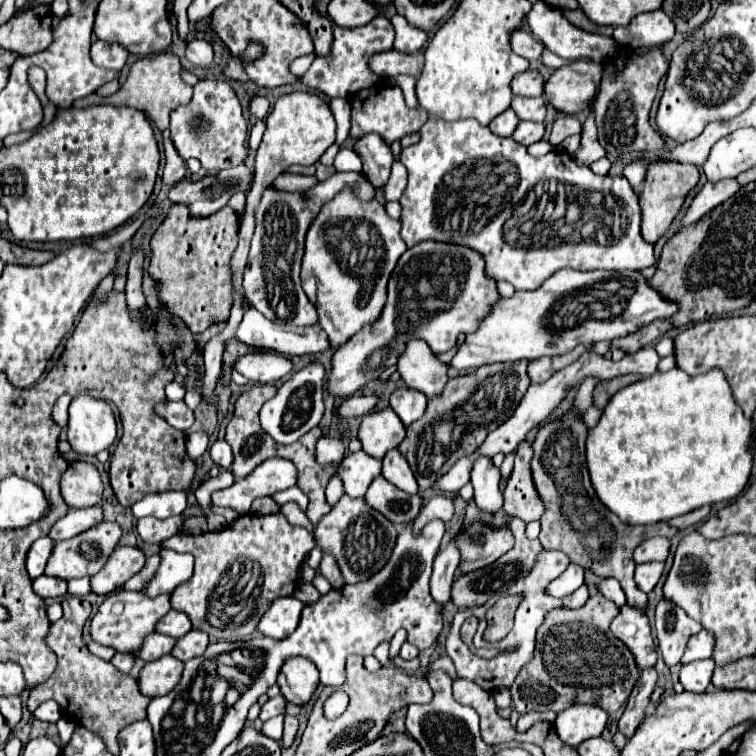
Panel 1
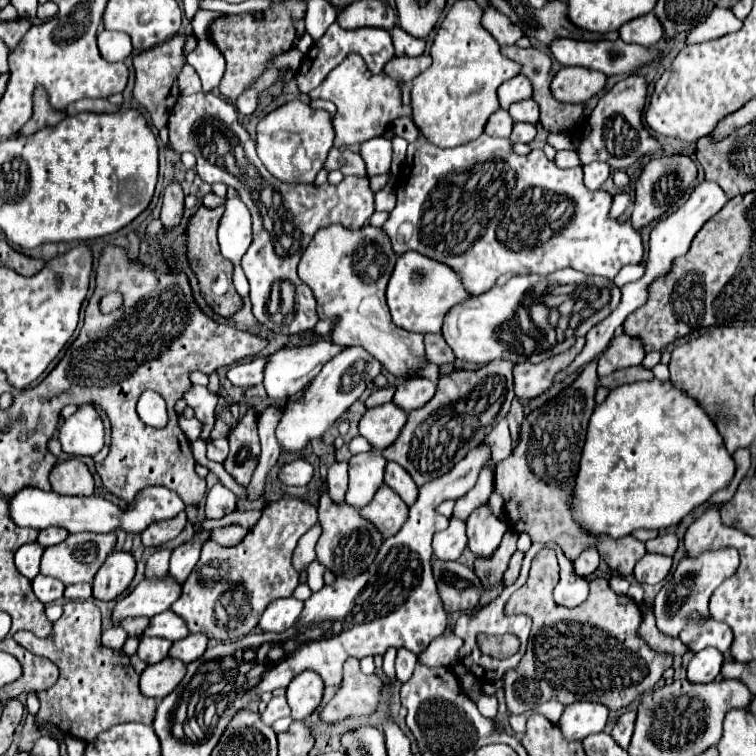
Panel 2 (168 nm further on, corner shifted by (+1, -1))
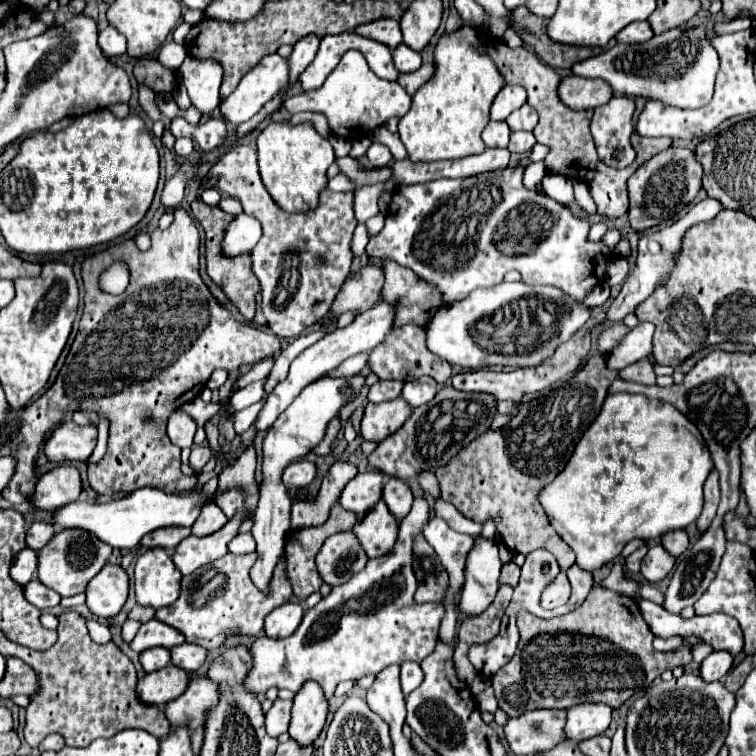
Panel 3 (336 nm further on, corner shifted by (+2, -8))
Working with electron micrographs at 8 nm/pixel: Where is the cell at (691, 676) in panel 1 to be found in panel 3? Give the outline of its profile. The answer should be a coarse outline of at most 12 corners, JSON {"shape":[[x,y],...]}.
{"shape":[[712,652],[700,666],[704,680],[722,680],[732,654]]}

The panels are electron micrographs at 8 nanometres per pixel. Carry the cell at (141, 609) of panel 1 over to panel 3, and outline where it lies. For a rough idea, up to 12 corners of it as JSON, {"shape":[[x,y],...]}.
{"shape":[[164,548],[140,554],[136,600],[164,608],[180,594],[182,574]]}

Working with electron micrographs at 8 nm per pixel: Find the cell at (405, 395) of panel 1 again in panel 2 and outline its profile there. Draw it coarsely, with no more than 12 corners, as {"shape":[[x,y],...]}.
{"shape":[[407,379],[397,385],[393,403],[405,413],[435,395],[435,383]]}

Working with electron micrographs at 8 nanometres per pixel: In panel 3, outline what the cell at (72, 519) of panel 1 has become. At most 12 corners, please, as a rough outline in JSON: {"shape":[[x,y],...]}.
{"shape":[[32,522],[26,546],[40,550],[54,536],[50,522]]}

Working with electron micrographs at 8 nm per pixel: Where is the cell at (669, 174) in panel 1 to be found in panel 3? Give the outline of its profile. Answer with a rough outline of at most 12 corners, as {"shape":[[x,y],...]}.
{"shape":[[668,148],[628,178],[630,226],[672,220],[702,188],[694,150]]}

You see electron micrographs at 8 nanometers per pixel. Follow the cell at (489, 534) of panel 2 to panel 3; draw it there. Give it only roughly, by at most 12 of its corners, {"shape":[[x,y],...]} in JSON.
{"shape":[[476,536],[458,604],[482,614],[498,592],[498,542]]}

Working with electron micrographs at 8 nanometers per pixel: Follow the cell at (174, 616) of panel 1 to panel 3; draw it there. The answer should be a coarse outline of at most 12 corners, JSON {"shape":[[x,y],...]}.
{"shape":[[148,620],[130,642],[134,652],[180,646],[184,638],[164,622]]}

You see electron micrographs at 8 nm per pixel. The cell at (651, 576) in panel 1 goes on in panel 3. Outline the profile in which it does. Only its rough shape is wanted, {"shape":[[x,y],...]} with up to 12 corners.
{"shape":[[650,546],[642,560],[642,576],[660,582],[674,568],[676,558]]}

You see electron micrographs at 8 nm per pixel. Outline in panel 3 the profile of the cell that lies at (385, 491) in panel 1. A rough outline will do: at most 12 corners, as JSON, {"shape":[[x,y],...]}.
{"shape":[[380,500],[356,526],[368,558],[388,554],[398,538],[396,518]]}

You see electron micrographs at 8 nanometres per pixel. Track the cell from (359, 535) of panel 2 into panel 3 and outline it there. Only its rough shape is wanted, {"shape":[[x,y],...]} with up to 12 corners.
{"shape":[[352,532],[330,536],[316,556],[330,586],[348,582],[366,566]]}

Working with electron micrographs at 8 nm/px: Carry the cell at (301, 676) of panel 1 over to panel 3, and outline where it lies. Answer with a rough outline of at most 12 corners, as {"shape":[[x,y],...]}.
{"shape":[[316,682],[294,698],[290,738],[312,746],[324,728],[328,702]]}

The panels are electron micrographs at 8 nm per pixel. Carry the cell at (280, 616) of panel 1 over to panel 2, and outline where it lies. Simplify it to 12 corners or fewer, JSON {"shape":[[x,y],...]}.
{"shape":[[275,599],[261,615],[259,627],[283,633],[299,619],[303,603]]}

